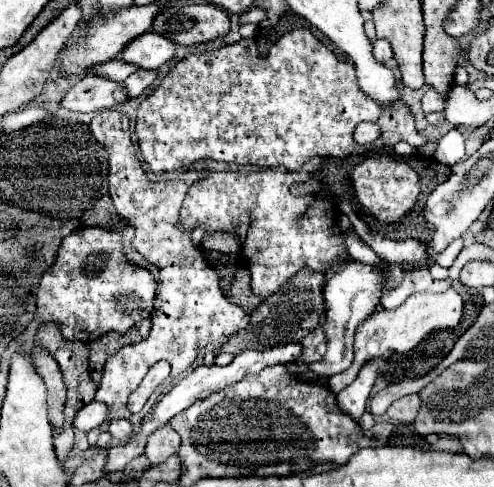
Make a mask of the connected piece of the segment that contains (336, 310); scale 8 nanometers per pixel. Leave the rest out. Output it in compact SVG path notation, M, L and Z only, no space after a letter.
M346 263L342 265L326 283L324 287L324 301L326 301L326 337L328 337L328 351L322 361L308 363L306 367L309 371L314 371L318 377L332 377L352 365L354 353L352 353L352 341L354 341L354 331L366 321L378 305L380 289L384 285L384 275L380 269L366 267L360 263Z

